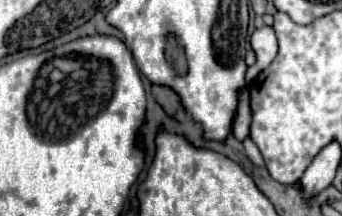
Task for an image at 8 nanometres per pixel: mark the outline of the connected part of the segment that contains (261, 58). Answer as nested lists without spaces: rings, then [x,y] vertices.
[[[263,26],[263,28],[257,28],[253,34],[251,34],[251,48],[255,52],[255,64],[247,68],[247,74],[245,74],[245,80],[251,84],[255,80],[255,76],[265,70],[275,54],[277,54],[277,38],[275,38],[275,32],[273,28],[269,26]]]

